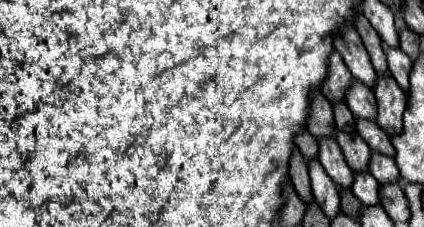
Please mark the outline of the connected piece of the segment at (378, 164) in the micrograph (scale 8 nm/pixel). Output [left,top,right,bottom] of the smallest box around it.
[370,153,400,183]

